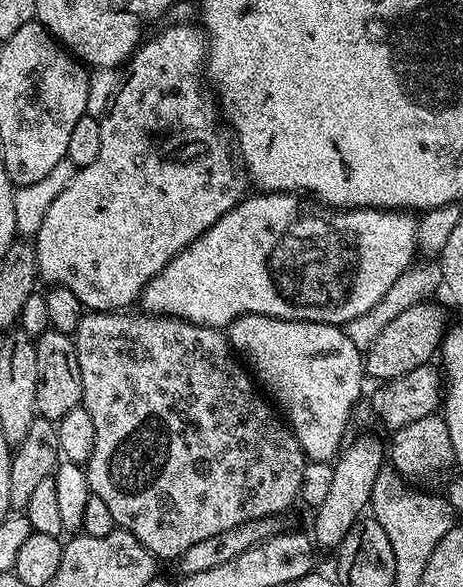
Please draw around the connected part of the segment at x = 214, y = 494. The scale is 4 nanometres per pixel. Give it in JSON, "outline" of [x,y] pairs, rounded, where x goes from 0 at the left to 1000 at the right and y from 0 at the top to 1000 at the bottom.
{"outline":[[[266,528],[190,530],[175,542],[175,555],[166,555],[158,569],[166,617],[173,620],[175,658],[181,659],[177,693],[188,695],[201,712],[201,773],[184,792],[199,845],[218,848],[244,876],[251,894],[287,910],[287,917],[296,917],[296,923],[305,923],[305,930],[313,930],[313,937],[322,937],[346,956],[376,956],[400,944],[408,930],[454,917],[458,910],[477,910],[477,903],[503,903],[503,896],[521,896],[540,886],[568,886],[577,879],[600,881],[611,876],[603,872],[616,871],[635,855],[654,825],[659,779],[637,738],[590,693],[587,683],[564,673],[544,635],[521,618],[497,579],[475,560],[445,559],[441,552],[419,552],[384,538],[274,537],[283,535]]]}

